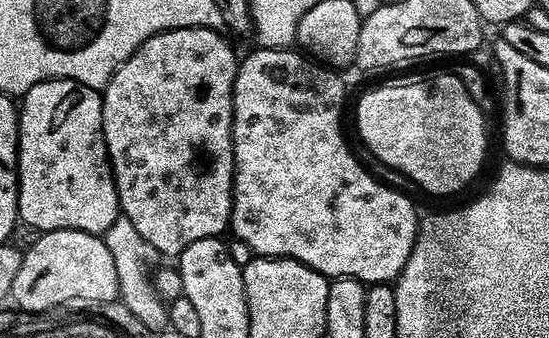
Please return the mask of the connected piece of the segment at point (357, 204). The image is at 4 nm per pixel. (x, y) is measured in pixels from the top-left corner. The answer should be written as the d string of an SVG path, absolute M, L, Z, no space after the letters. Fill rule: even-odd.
M260 46L254 49L238 63L233 87L231 232L257 256L298 260L327 278L346 276L366 286L396 281L415 246L419 215L403 193L380 184L353 157L341 133L345 84L337 77L340 75L297 50Z

